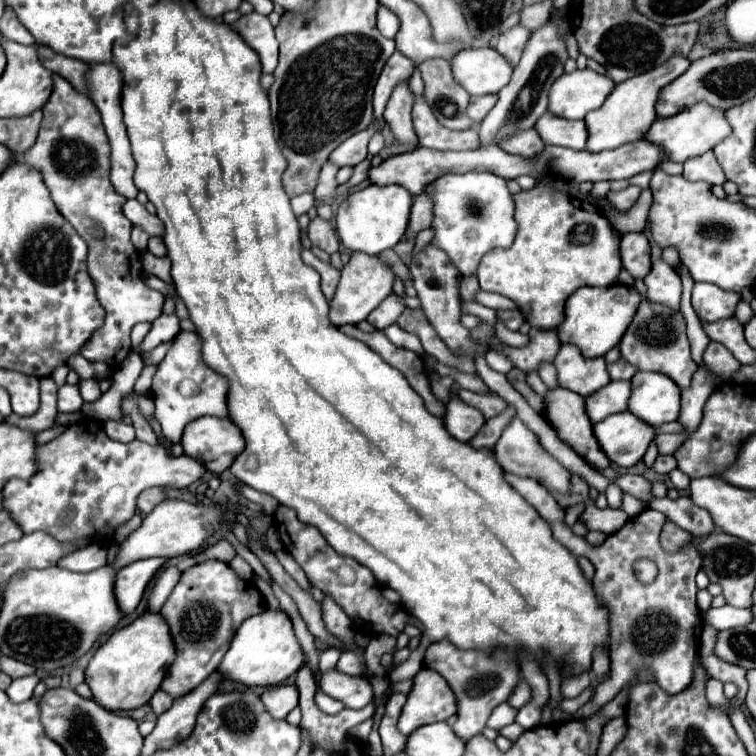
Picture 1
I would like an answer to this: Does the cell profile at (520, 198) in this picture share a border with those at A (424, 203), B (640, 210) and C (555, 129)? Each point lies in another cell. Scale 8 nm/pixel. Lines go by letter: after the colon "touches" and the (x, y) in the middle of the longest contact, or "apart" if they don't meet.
A: apart
B: touches (614, 230)
C: apart

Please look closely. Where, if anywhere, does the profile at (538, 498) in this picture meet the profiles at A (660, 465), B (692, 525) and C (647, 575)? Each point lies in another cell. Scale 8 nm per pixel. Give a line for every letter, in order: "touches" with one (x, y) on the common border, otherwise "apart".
A: apart
B: touches (659, 511)
C: touches (637, 575)

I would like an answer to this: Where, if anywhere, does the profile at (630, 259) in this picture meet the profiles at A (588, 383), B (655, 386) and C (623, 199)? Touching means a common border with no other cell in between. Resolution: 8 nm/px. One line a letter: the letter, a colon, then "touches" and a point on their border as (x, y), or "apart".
A: apart
B: apart
C: apart

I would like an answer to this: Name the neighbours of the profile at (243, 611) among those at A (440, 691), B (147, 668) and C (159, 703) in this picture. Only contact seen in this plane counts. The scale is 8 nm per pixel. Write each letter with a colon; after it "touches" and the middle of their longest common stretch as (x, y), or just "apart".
A: apart
B: touches (172, 643)
C: touches (168, 693)

